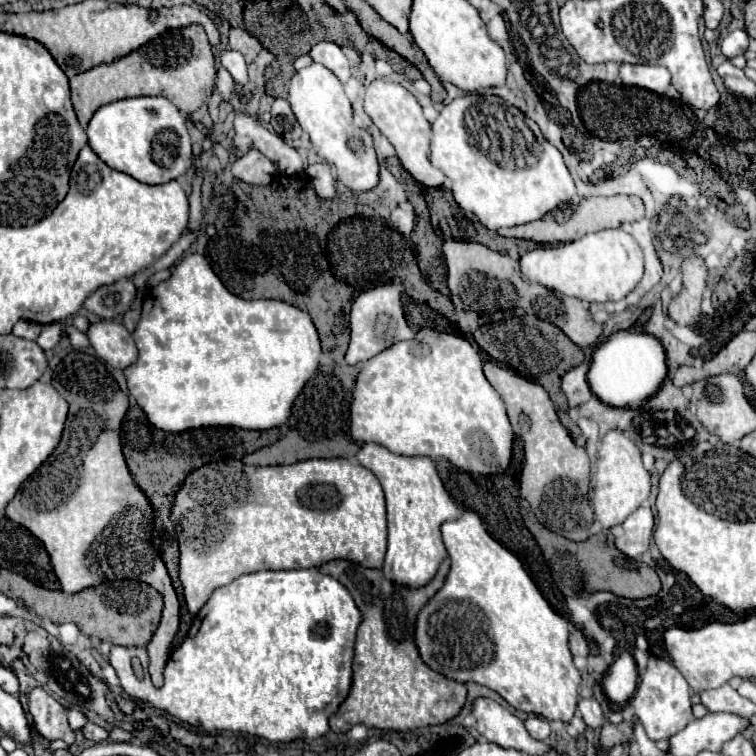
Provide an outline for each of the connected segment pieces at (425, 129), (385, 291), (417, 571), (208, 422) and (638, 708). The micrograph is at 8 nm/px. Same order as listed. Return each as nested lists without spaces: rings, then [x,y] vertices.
[[[373,80],[365,94],[365,112],[373,120],[373,124],[381,130],[383,136],[395,146],[397,158],[401,160],[403,168],[423,186],[439,188],[445,182],[443,172],[439,172],[429,162],[429,138],[431,138],[431,124],[425,120],[423,110],[415,96],[405,90],[401,84],[387,82],[387,80]]]
[[[395,284],[377,286],[377,288],[371,288],[371,290],[365,290],[363,294],[359,294],[351,308],[349,326],[351,326],[351,342],[349,342],[349,348],[345,354],[345,364],[349,364],[349,366],[371,360],[373,356],[387,350],[395,342],[415,338],[415,332],[409,328],[405,316],[403,316],[401,292]]]
[[[373,442],[361,446],[357,460],[377,476],[387,500],[389,546],[383,564],[385,578],[405,588],[421,588],[429,584],[447,556],[445,544],[441,540],[441,524],[457,520],[463,514],[447,494],[435,470],[435,462],[425,456],[399,456]]]
[[[191,254],[191,256],[181,258],[173,270],[173,276],[147,292],[145,302],[143,302],[141,320],[139,320],[137,330],[133,332],[133,338],[139,348],[139,360],[135,362],[135,366],[129,366],[125,370],[129,392],[133,394],[133,398],[143,408],[143,412],[147,414],[149,422],[155,428],[173,432],[173,434],[185,432],[191,428],[203,428],[203,426],[235,426],[235,428],[243,428],[243,430],[269,430],[269,428],[285,424],[291,416],[291,408],[293,408],[297,396],[301,394],[303,386],[317,372],[319,358],[321,358],[319,336],[317,336],[315,324],[307,312],[303,312],[287,302],[281,302],[281,300],[243,300],[243,298],[231,294],[223,286],[223,282],[217,278],[217,274],[211,270],[207,258],[201,254]]]
[[[661,658],[649,660],[647,670],[641,674],[639,688],[631,698],[631,706],[651,740],[669,740],[675,732],[683,730],[693,718],[687,680],[679,674],[679,670],[671,662],[665,662]]]

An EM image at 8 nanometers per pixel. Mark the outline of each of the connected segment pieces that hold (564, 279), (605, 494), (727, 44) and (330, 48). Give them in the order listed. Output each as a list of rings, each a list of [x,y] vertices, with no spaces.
[[[621,228],[587,234],[559,246],[539,246],[521,256],[521,272],[551,292],[573,296],[585,302],[623,300],[643,278],[643,252],[633,236]]]
[[[611,430],[603,436],[601,448],[597,452],[597,472],[595,472],[595,488],[591,496],[591,504],[595,510],[595,518],[603,524],[603,528],[613,528],[623,524],[629,514],[633,514],[651,494],[651,476],[641,462],[639,448],[623,436],[619,430]]]
[[[733,30],[729,32],[723,42],[721,42],[721,52],[727,56],[727,58],[735,58],[735,56],[741,56],[745,54],[749,46],[749,34],[745,30]]]
[[[319,42],[311,48],[311,58],[317,64],[323,64],[325,68],[329,68],[341,82],[347,82],[351,76],[349,70],[349,62],[345,58],[345,54],[341,52],[341,48],[333,42]]]

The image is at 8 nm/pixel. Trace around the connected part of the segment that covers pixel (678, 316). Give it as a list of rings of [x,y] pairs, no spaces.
[[[691,256],[683,262],[683,290],[669,304],[669,318],[681,326],[695,326],[701,318],[707,268],[703,258]]]

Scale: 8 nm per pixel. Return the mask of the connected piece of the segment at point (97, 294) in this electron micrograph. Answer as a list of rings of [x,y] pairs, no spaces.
[[[129,278],[119,280],[109,286],[101,286],[95,290],[87,300],[85,308],[89,312],[95,312],[95,316],[105,320],[121,320],[121,316],[131,308],[135,300],[135,286]]]

